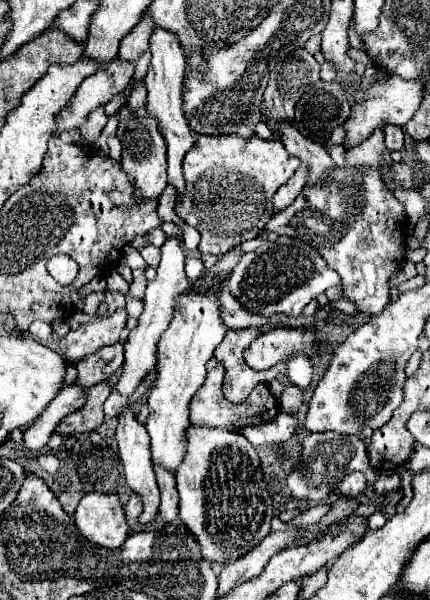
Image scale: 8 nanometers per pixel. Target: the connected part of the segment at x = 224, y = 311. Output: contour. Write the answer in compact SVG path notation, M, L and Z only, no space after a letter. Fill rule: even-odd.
M224 287L218 291L218 301L220 301L222 323L230 329L264 327L264 325L300 327L300 325L308 325L308 323L314 323L314 321L324 321L324 319L330 317L328 311L318 309L314 317L296 317L294 321L286 321L286 317L274 317L274 321L262 321L262 317L254 317L254 313L246 313L246 309L242 309L242 305L238 305L238 301L234 301L234 297L230 297L228 289L224 289Z

